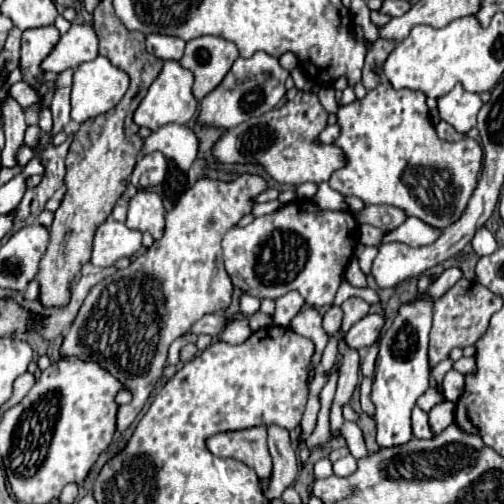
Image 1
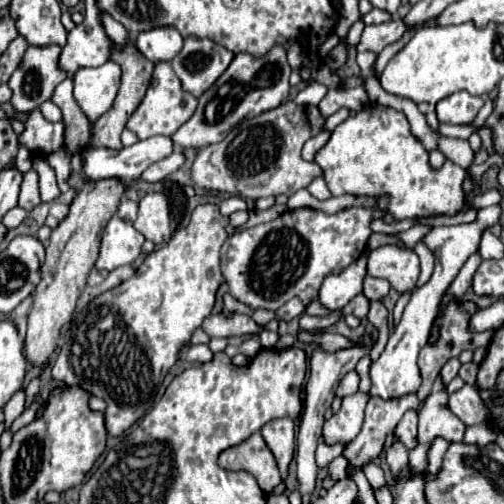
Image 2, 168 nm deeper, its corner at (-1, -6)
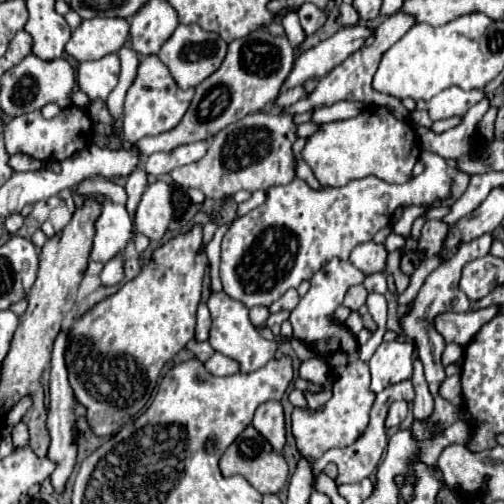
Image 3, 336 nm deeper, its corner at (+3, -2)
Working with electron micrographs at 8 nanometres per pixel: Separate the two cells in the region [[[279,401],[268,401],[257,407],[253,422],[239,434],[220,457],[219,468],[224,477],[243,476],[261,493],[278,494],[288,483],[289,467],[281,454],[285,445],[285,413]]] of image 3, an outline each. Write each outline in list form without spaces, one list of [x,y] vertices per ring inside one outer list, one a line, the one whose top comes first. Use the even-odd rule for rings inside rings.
[[[268,401],[257,407],[253,417],[253,427],[269,441],[274,451],[282,453],[285,445],[285,413],[279,401]]]
[[[253,424],[247,426],[239,434],[239,437],[229,445],[228,449],[220,457],[218,464],[224,477],[243,476],[250,486],[257,489],[262,495],[278,494],[289,481],[289,467],[284,456],[274,451],[273,446],[253,427]]]

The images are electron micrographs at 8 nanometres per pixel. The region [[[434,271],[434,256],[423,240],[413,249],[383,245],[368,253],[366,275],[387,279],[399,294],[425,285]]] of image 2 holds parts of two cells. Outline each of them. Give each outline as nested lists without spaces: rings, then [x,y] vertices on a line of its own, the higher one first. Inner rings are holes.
[[[423,240],[417,242],[412,250],[419,257],[420,262],[420,275],[416,286],[422,287],[422,285],[425,285],[429,281],[434,271],[434,256],[429,247],[423,243]]]
[[[383,245],[368,253],[366,275],[387,279],[399,294],[412,291],[420,275],[419,257],[412,249]]]

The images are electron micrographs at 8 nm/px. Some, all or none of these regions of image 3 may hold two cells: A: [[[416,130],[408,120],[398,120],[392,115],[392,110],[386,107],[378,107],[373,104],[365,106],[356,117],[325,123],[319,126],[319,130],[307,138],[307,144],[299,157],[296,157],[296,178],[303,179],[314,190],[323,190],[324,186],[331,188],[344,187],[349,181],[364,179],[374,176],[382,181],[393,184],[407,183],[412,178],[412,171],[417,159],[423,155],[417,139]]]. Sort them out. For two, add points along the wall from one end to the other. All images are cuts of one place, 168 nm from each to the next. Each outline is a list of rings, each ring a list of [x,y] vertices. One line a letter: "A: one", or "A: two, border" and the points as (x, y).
A: two, border (301, 155), (314, 176), (323, 186)

